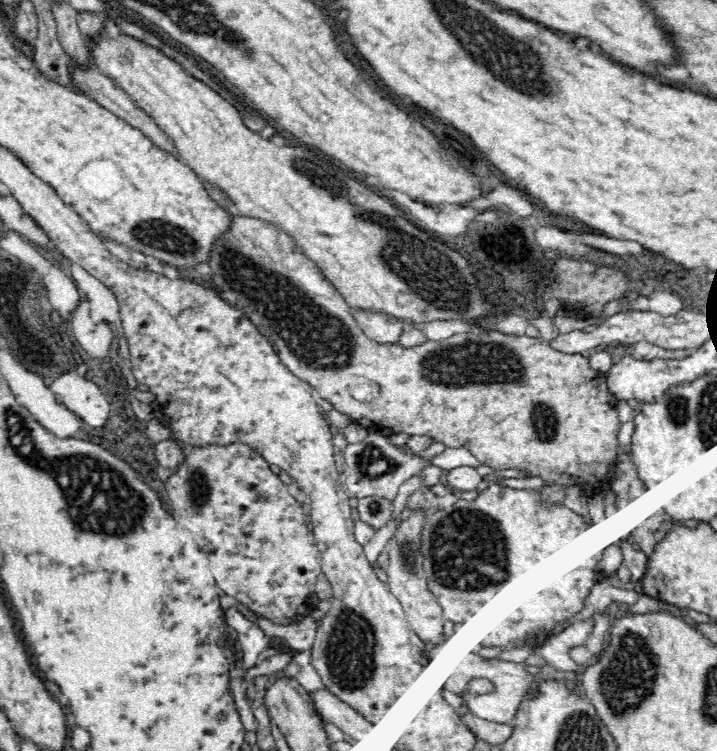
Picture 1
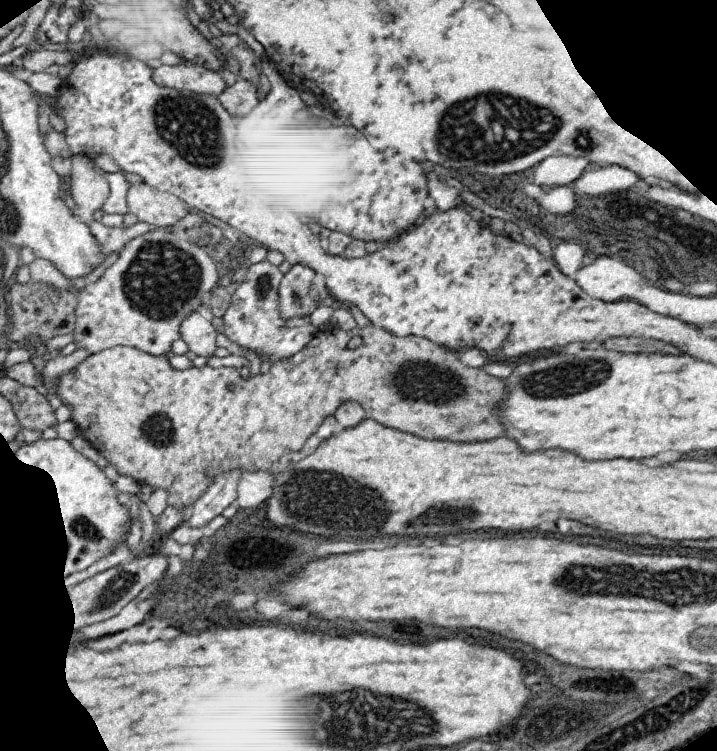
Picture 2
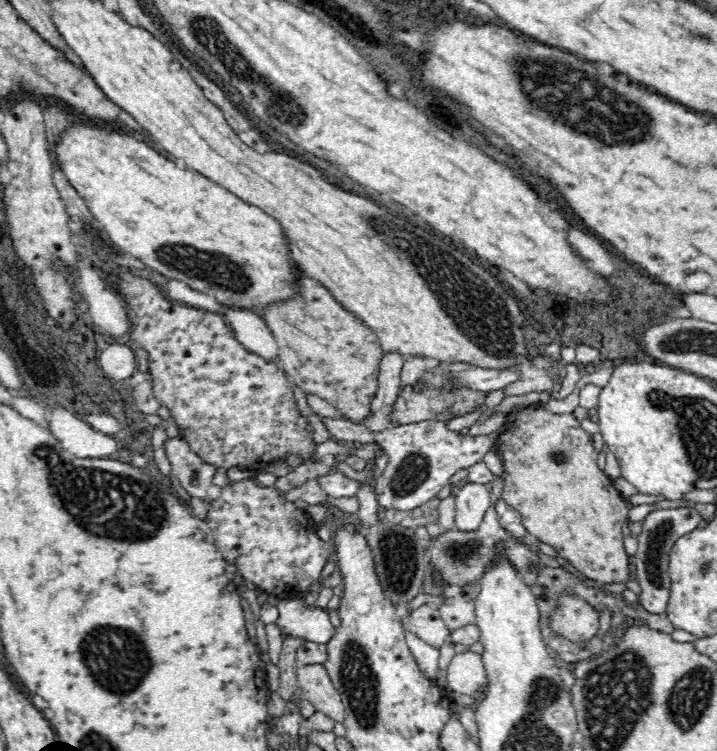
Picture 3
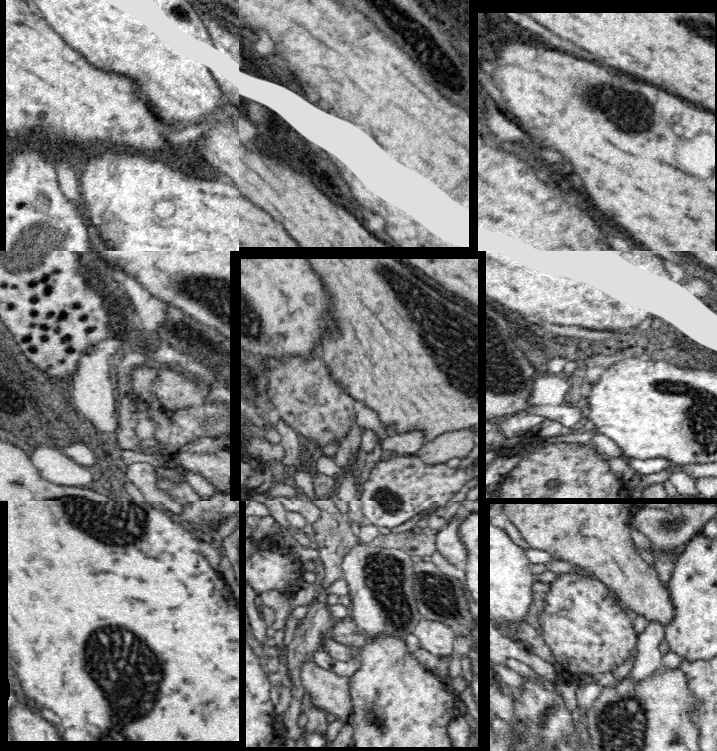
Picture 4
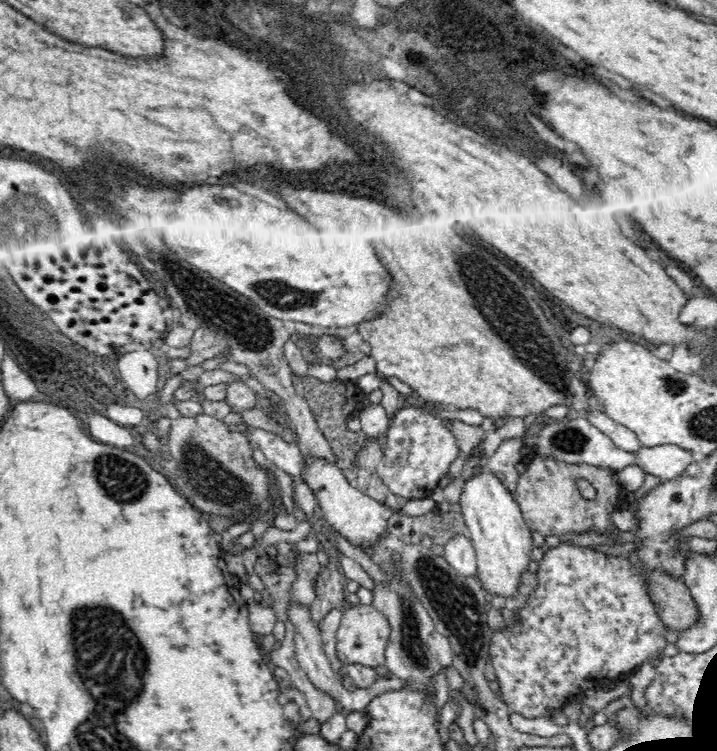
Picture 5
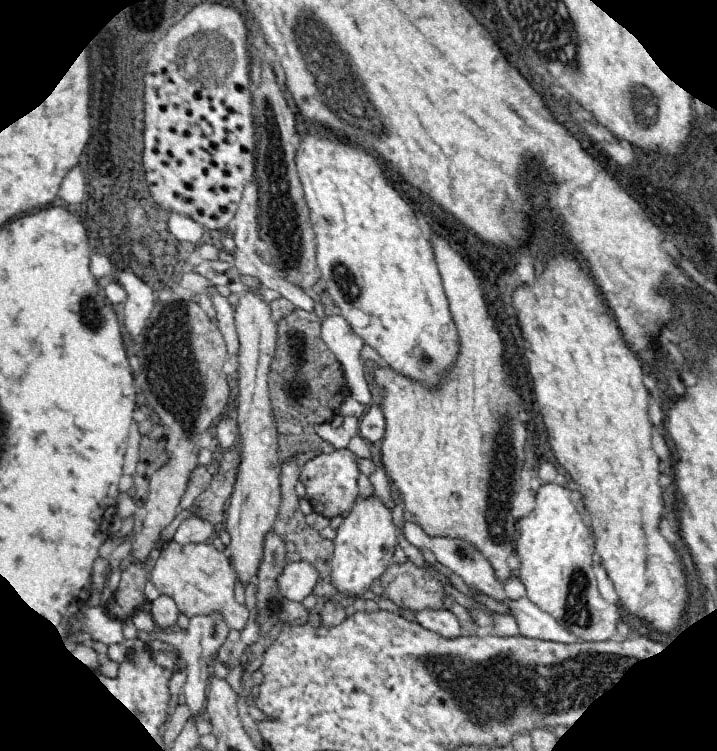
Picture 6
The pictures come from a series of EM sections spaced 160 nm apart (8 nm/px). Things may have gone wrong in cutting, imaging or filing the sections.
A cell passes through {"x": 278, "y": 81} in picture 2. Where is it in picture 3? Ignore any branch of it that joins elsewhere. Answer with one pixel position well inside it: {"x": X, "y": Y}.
{"x": 296, "y": 620}

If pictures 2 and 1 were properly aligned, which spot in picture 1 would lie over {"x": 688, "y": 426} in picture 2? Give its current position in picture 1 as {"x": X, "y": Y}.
{"x": 104, "y": 139}

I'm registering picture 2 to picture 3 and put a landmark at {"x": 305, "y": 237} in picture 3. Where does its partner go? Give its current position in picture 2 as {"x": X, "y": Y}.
{"x": 474, "y": 465}

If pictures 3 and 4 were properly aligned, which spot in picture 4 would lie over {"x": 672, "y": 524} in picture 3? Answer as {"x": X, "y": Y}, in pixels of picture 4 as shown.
{"x": 685, "y": 515}

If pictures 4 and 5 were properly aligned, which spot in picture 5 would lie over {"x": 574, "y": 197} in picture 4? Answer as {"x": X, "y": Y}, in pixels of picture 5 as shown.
{"x": 576, "y": 201}

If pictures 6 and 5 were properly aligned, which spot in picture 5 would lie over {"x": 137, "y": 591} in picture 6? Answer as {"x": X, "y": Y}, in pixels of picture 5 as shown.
{"x": 333, "y": 689}

